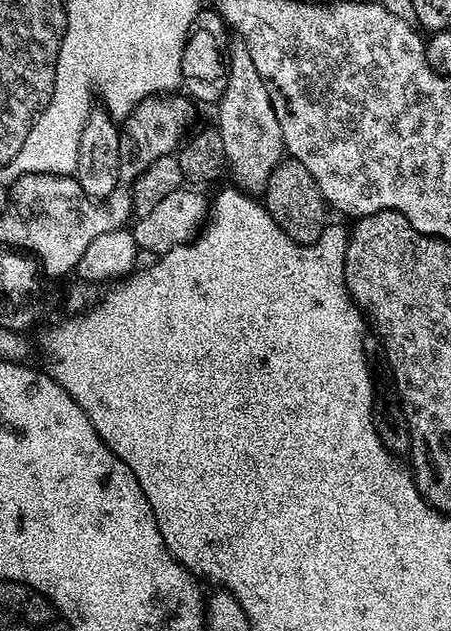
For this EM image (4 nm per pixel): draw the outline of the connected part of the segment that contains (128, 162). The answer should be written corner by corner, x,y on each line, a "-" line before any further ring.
156,95
142,101
122,122
120,182
134,182
150,165
157,163
157,159
172,156
180,148
184,140
183,132
187,129
187,120
191,117
192,102
187,101
182,101
179,95

